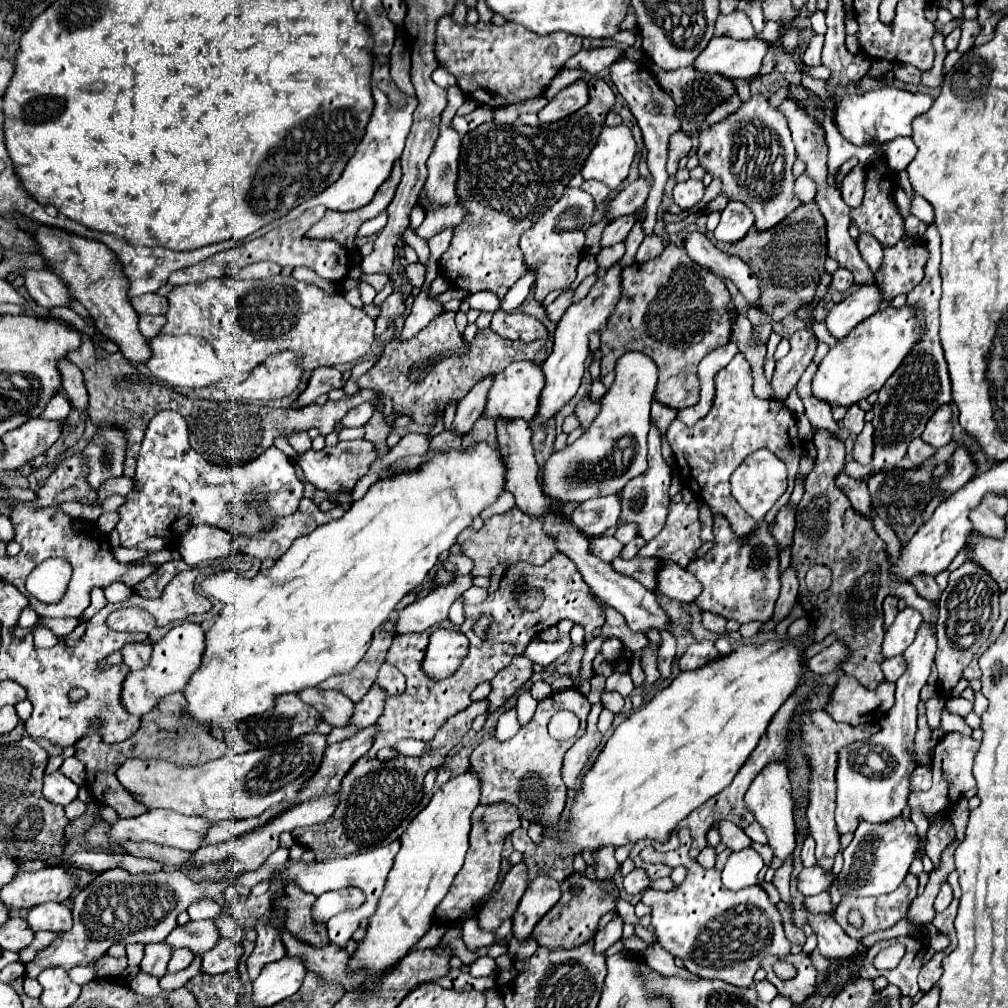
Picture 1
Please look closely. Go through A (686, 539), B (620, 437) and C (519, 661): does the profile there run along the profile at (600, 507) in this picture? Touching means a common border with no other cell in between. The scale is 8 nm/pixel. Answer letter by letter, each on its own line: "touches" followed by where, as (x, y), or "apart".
A: apart
B: touches (600, 496)
C: apart

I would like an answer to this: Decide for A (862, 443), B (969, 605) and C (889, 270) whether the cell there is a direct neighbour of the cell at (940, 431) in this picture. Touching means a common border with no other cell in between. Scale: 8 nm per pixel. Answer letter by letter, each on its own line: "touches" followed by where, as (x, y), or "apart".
A: apart
B: apart
C: apart

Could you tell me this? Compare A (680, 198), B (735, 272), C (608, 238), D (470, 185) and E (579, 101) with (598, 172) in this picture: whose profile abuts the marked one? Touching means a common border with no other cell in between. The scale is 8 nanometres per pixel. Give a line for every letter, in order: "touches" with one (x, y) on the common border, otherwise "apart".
A: apart
B: apart
C: apart
D: touches (591, 149)
E: apart

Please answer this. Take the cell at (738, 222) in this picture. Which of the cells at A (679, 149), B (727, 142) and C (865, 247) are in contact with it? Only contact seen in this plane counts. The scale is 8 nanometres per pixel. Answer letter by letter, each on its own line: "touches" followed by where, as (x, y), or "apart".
A: apart
B: touches (747, 206)
C: apart

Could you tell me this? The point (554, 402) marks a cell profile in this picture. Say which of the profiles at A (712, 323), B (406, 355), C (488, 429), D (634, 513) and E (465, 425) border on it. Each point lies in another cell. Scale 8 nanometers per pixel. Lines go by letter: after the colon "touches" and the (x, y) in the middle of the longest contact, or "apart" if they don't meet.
A: touches (617, 301)
B: touches (550, 352)
C: apart
D: apart
E: apart

